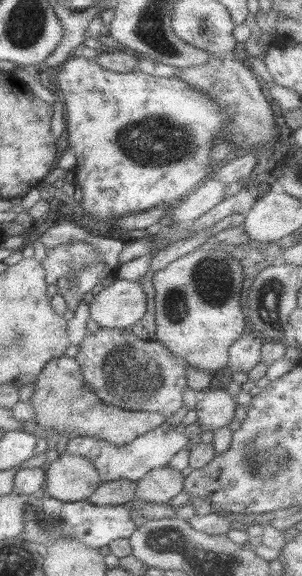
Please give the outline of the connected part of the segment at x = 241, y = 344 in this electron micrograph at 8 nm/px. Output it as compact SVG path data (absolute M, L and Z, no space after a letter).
M242 334L229 345L227 370L229 372L247 372L260 361L260 337L254 334Z

